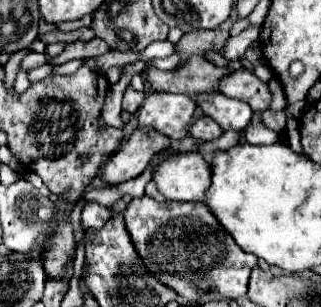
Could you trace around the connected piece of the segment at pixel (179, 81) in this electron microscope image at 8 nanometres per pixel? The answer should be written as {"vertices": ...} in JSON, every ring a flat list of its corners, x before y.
{"vertices":[[191,57,181,69,177,71,159,71,155,67,147,67,145,79,155,91,169,91,169,93,183,93,191,99,197,95,211,95,219,93,221,77,231,75,231,67,217,67,203,57]]}

